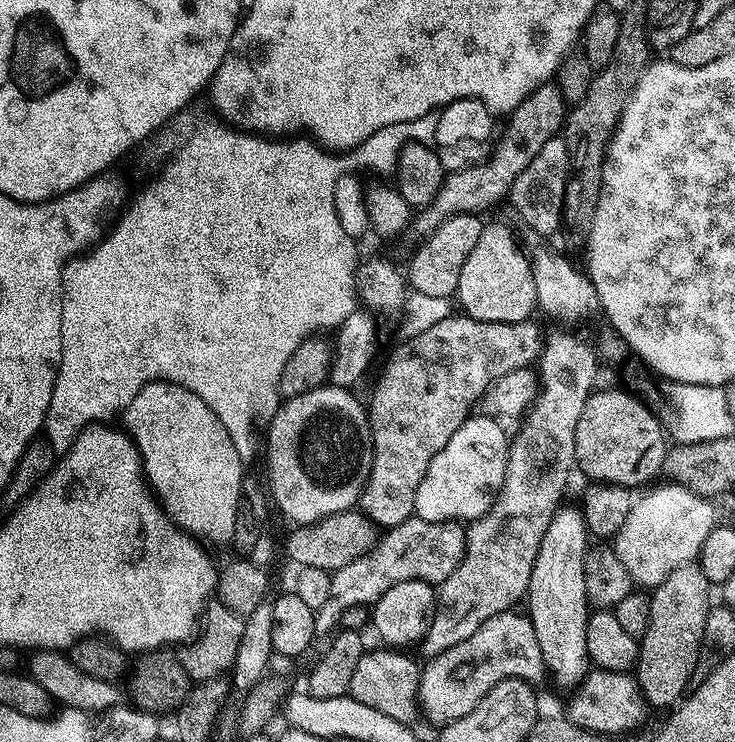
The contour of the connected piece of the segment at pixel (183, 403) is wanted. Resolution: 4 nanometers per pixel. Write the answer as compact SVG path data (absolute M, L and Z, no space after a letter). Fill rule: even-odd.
M155 380L140 389L130 406L124 409L125 431L128 432L140 452L144 464L145 479L161 503L161 507L177 525L193 535L214 542L229 543L233 536L234 513L240 491L243 488L244 465L238 458L234 442L222 420L210 410L198 394L187 388L170 383L168 380Z

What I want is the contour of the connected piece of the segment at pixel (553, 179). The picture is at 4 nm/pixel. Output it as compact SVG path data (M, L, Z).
M563 135L550 138L550 142L542 145L542 150L530 158L530 166L514 178L514 186L509 190L507 199L512 200L512 208L520 215L520 220L529 229L529 233L552 238L551 236L561 231L562 217L564 214L564 195L570 165L568 162L568 147Z

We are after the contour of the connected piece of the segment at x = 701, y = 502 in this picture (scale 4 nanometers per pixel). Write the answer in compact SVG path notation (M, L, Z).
M664 482L661 488L646 493L641 500L640 497L633 499L630 514L626 514L626 522L622 522L614 537L616 557L622 562L624 571L628 573L633 585L643 586L648 590L657 588L671 572L678 570L678 566L693 563L699 557L702 542L706 542L706 534L710 534L710 530L718 524L712 504L711 499L694 494L688 488L671 482Z

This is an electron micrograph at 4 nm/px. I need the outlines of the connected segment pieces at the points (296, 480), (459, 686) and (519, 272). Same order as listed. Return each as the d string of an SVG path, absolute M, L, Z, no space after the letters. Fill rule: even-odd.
M325 386L315 388L306 394L298 394L297 396L289 396L281 403L278 411L274 414L271 424L267 425L268 432L268 484L270 489L270 500L273 505L280 507L280 512L288 520L293 520L293 525L316 524L322 518L326 518L330 514L338 514L339 512L347 512L357 507L360 495L364 492L366 482L372 473L372 427L368 421L367 407L355 396L355 391L338 388L335 386Z
M509 610L494 614L494 618L486 618L486 622L482 622L482 626L478 626L474 634L470 634L470 638L458 642L458 646L450 646L450 650L442 654L431 657L427 661L428 665L425 663L421 667L416 699L419 711L430 723L443 726L470 714L470 710L474 710L474 706L478 706L478 702L482 702L482 698L486 698L486 694L490 694L490 690L503 680L527 680L529 684L536 686L539 685L540 679L545 679L546 669L542 650L538 650L538 634L534 634L534 626L527 615L520 613L519 616L518 613L519 611Z
M485 223L474 250L462 265L455 299L464 307L463 315L482 322L522 322L537 311L532 262L506 225Z

